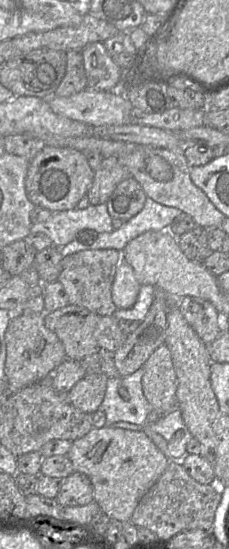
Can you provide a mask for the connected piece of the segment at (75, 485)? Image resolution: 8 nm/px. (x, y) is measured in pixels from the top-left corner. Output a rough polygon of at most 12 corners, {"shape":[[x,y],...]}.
{"shape":[[73,472],[63,478],[54,498],[63,506],[94,500],[89,477]]}

